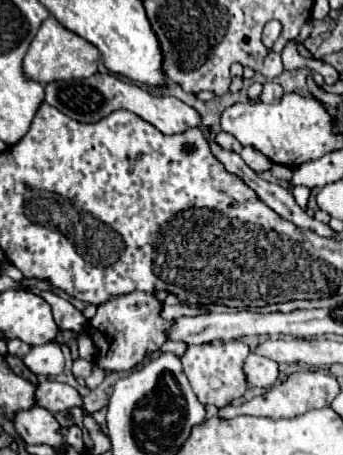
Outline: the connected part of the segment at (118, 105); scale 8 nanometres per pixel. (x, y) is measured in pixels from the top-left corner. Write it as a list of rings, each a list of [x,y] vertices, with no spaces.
[[[94,74],[84,80],[68,80],[68,82],[52,82],[46,86],[46,102],[54,108],[58,108],[62,114],[66,114],[72,120],[78,120],[82,124],[96,124],[98,120],[106,118],[110,112],[116,110],[130,110],[142,120],[156,126],[162,134],[182,134],[190,128],[198,128],[200,124],[200,112],[196,112],[192,106],[180,102],[174,96],[152,96],[150,92],[138,88],[136,84],[122,82],[120,78],[112,74]]]

